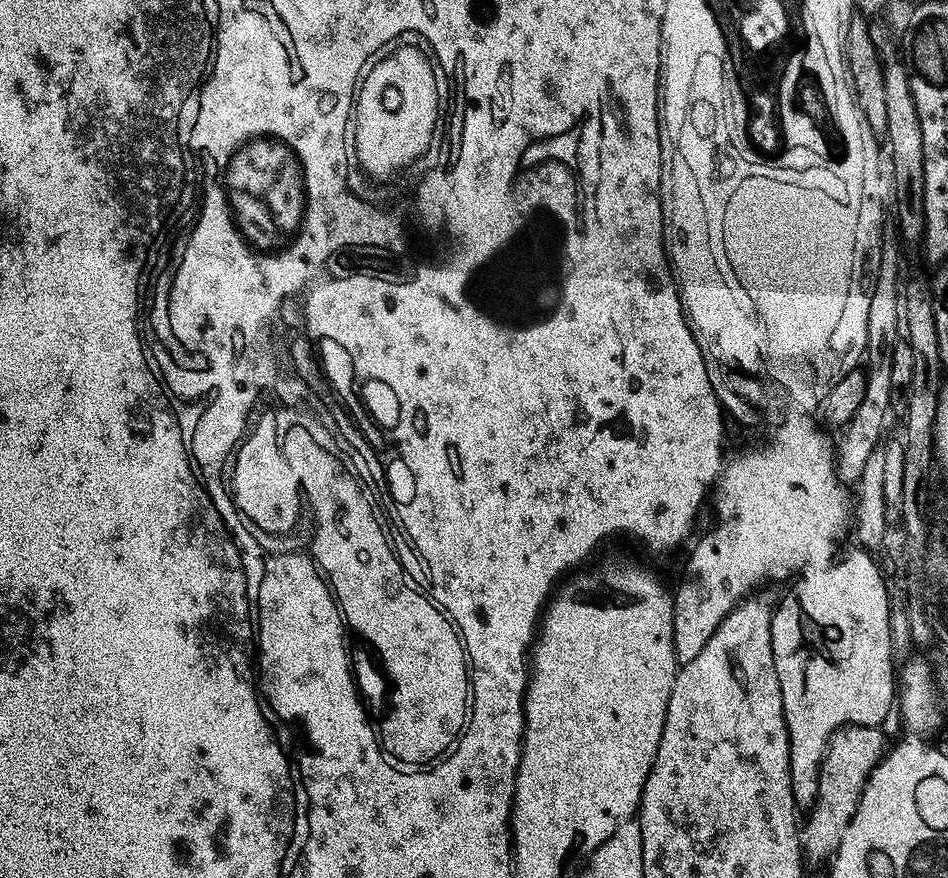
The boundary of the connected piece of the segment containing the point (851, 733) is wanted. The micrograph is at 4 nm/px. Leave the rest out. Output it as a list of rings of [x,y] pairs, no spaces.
[[[849,724],[839,728],[828,742],[828,751],[820,766],[820,795],[810,809],[808,824],[802,828],[802,848],[809,857],[827,861],[837,846],[845,843],[844,832],[849,831],[852,815],[860,804],[864,782],[886,755],[883,727]]]

